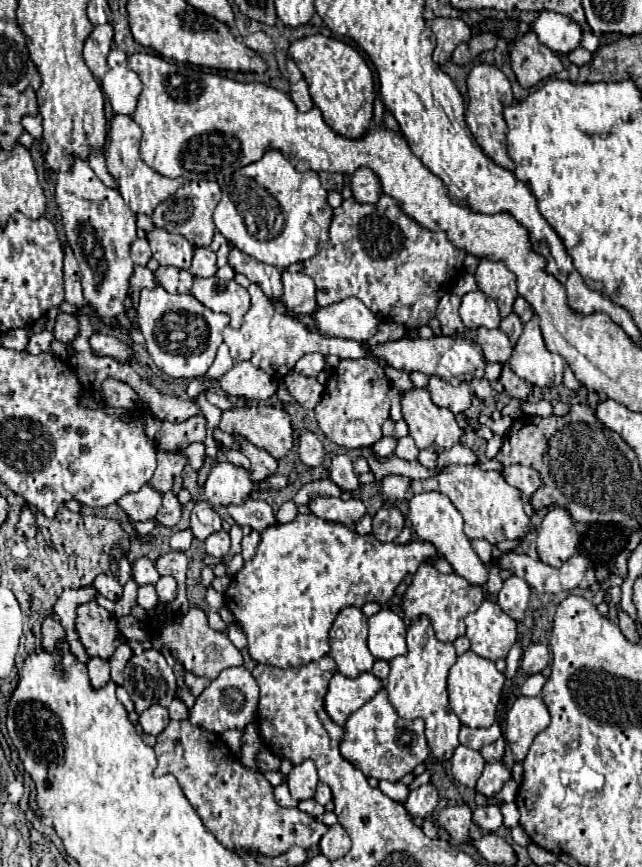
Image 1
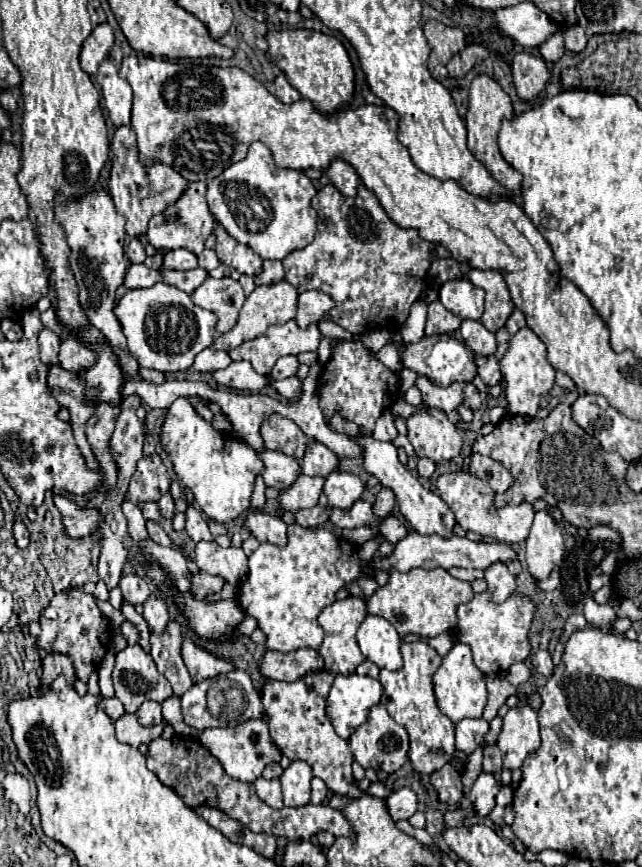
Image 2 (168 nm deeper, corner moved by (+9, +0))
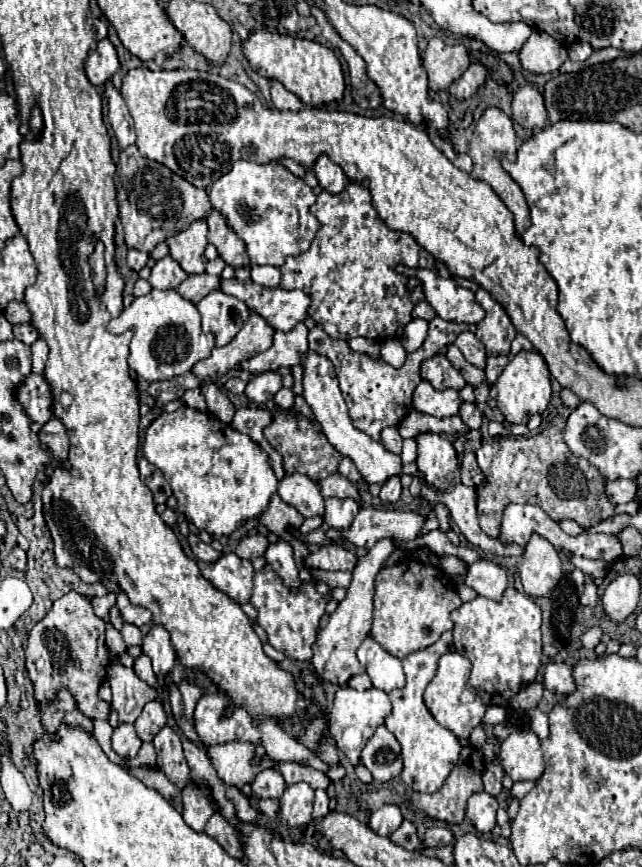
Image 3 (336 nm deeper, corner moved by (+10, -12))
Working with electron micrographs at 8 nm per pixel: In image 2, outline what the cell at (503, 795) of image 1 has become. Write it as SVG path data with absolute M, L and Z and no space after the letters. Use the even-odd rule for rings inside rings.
M529 704L513 706L503 716L503 728L497 738L497 746L503 752L503 768L521 768L523 760L535 752L541 744L537 710Z

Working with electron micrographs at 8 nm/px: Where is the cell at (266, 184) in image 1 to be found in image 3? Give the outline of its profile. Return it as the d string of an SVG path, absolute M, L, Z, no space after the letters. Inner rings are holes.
M236 160L232 170L212 184L210 200L212 208L220 210L244 240L252 264L282 266L286 256L308 250L320 228L316 216L310 212L310 206L316 202L312 188L280 162L254 164Z

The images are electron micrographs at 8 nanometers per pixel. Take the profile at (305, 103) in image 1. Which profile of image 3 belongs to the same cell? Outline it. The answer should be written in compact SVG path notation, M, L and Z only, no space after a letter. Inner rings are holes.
M272 80L272 104L280 110L280 112L286 112L286 110L292 110L292 112L298 112L304 108L302 100L298 96L294 96L292 92L288 92L278 80Z

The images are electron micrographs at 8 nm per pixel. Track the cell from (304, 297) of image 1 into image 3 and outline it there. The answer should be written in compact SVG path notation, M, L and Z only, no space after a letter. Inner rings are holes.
M250 314L250 320L234 336L234 340L222 348L214 348L210 358L194 364L192 372L202 382L214 382L218 376L224 376L240 362L264 352L272 344L274 328L270 328L258 314Z

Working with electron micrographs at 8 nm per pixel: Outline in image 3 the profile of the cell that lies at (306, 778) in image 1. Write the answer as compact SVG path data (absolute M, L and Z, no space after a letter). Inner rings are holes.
M300 782L292 784L284 790L280 798L280 816L286 820L290 828L302 828L312 820L312 800L314 800L314 790Z

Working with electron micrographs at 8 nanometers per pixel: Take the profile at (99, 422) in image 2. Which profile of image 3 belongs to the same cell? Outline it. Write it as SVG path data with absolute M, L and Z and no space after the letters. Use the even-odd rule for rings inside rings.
M58 418L48 420L48 422L42 426L42 430L38 432L38 438L40 438L42 448L50 450L50 454L52 454L54 458L62 458L62 460L68 458L70 442L68 442L68 434L66 434L64 424L62 424Z

